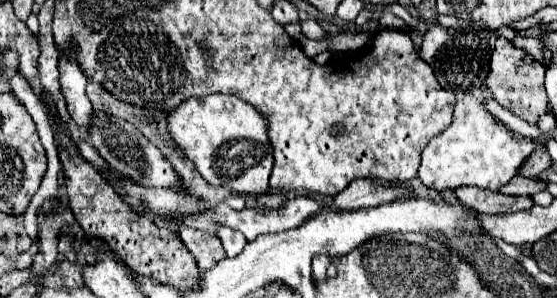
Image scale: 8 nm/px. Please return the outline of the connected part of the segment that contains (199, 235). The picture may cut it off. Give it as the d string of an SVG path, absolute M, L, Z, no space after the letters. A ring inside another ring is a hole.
M182 227L180 241L196 259L196 265L198 265L200 271L214 267L218 261L222 261L226 257L224 247L214 233L204 233L204 231L198 231L198 229Z

